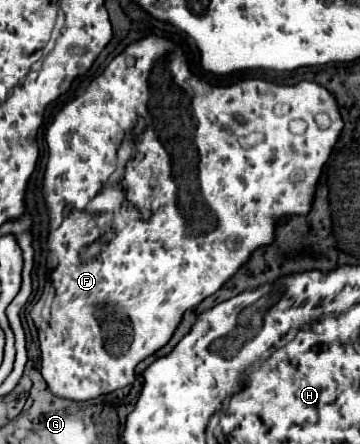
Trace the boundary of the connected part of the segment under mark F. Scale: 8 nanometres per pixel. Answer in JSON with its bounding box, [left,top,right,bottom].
[31,36,343,402]

